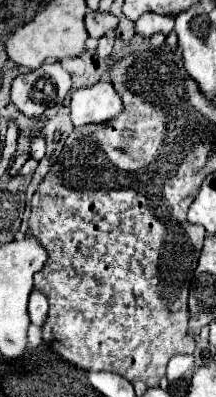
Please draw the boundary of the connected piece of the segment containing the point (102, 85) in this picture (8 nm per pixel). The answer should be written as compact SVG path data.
M97 82L87 88L77 88L71 94L71 122L73 126L101 124L121 114L123 104L109 82Z

